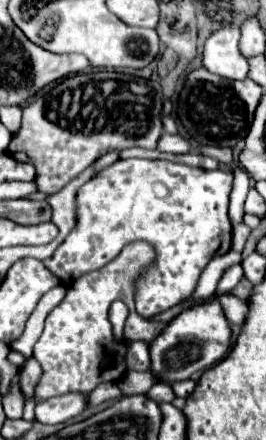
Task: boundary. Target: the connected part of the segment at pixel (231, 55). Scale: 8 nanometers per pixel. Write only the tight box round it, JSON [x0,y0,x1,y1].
[202,26,248,80]

